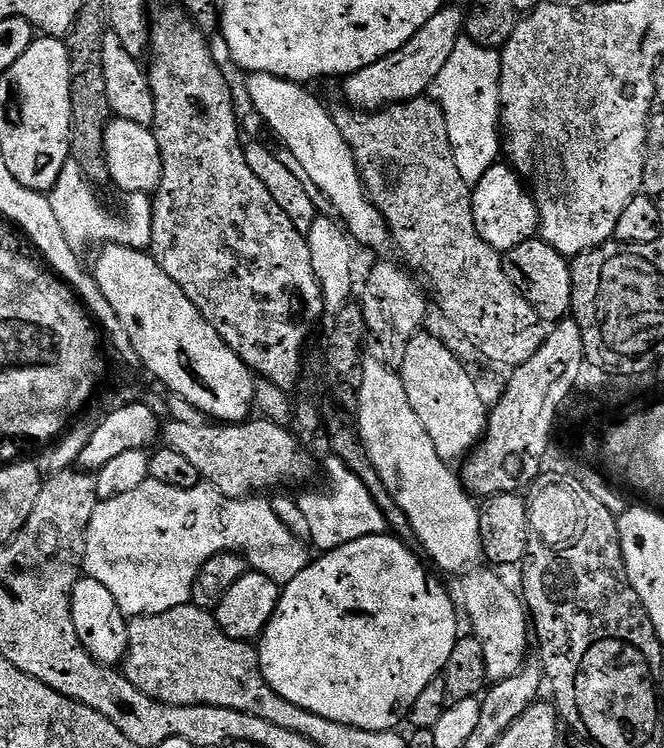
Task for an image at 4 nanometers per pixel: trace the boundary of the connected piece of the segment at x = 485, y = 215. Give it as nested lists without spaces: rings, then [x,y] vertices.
[[[498,162],[472,188],[472,209],[478,234],[495,252],[509,252],[514,246],[533,239],[538,232],[536,201],[525,181],[507,163]]]

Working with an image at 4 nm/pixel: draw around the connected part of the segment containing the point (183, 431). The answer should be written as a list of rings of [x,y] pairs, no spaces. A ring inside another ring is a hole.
[[[252,418],[243,424],[205,422],[200,426],[169,419],[162,428],[163,447],[184,455],[198,470],[201,481],[232,500],[264,494],[267,488],[280,490],[283,484],[306,483],[318,472],[318,464],[299,452],[296,443],[297,437],[288,428],[263,418]]]

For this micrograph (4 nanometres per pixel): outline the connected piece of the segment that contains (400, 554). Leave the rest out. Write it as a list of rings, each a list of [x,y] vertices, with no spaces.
[[[392,534],[374,535],[370,537],[358,538],[357,541],[346,542],[345,545],[338,546],[332,551],[325,551],[323,554],[317,555],[317,560],[305,563],[304,569],[298,574],[298,578],[294,578],[290,583],[283,585],[280,593],[280,601],[274,610],[274,614],[270,618],[270,622],[266,625],[262,635],[258,640],[258,651],[260,653],[260,672],[266,678],[266,682],[278,694],[282,694],[282,698],[286,698],[286,702],[294,702],[294,706],[302,706],[302,710],[310,710],[310,714],[318,714],[322,718],[330,718],[330,722],[342,722],[346,726],[358,726],[362,730],[382,730],[383,732],[391,732],[399,729],[405,723],[409,710],[414,706],[414,702],[418,698],[418,694],[422,694],[422,690],[426,690],[426,686],[430,686],[432,680],[437,679],[443,673],[446,662],[450,658],[450,650],[454,650],[456,641],[458,639],[458,631],[456,632],[456,612],[458,616],[458,608],[452,605],[452,600],[448,597],[448,592],[431,576],[430,573],[424,569],[425,561],[415,556],[414,553],[408,549],[409,545],[405,541],[397,538]]]

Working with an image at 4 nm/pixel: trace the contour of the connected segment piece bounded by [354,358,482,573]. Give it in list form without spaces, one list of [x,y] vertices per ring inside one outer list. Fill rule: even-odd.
[[[375,358],[365,359],[360,398],[354,409],[354,415],[357,416],[355,427],[358,429],[360,443],[368,451],[370,462],[378,478],[382,478],[390,498],[394,498],[402,514],[410,518],[415,543],[420,543],[428,551],[427,559],[429,561],[432,559],[444,572],[463,573],[479,565],[482,560],[480,508],[462,483],[460,476],[448,469],[451,468],[449,461],[438,458],[438,450],[434,450],[430,434],[426,434],[418,414],[414,414],[413,408],[410,407],[410,398],[406,398],[406,386],[402,386],[402,378],[397,369],[390,368]]]

